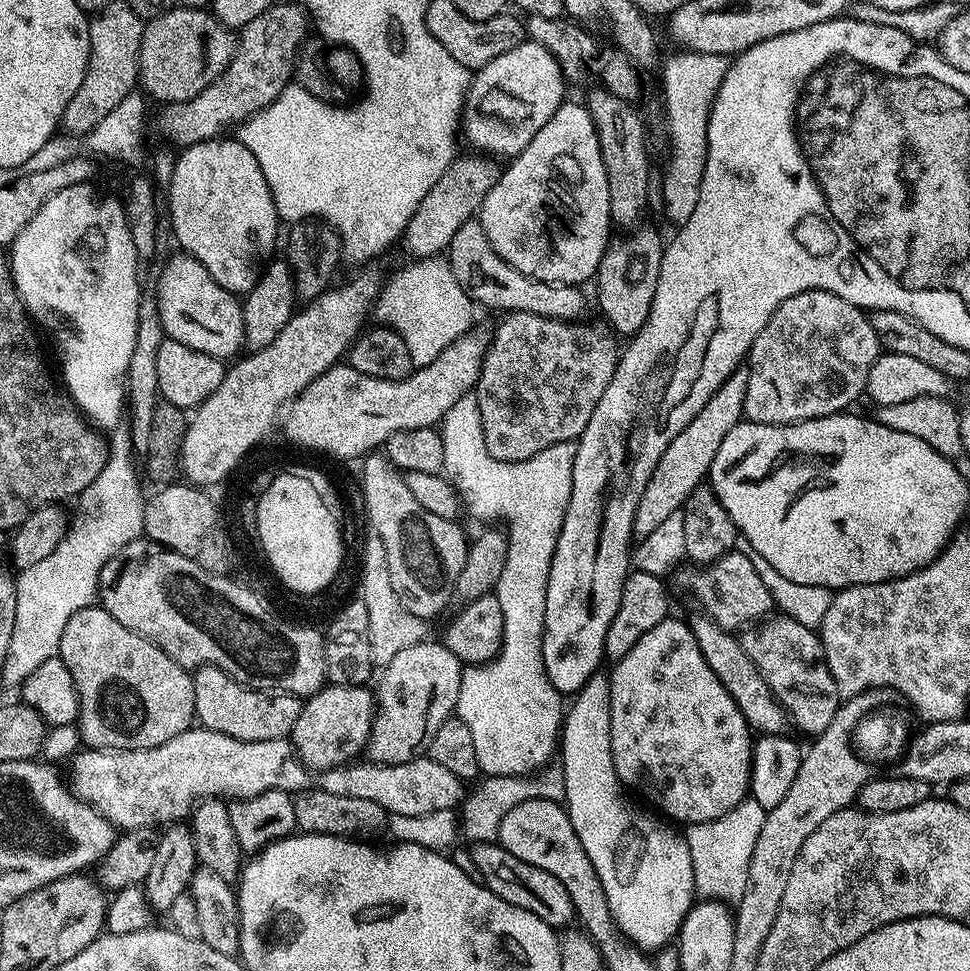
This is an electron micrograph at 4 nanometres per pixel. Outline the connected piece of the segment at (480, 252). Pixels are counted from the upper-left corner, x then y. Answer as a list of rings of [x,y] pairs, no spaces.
[[[470,218],[455,231],[446,249],[446,259],[455,281],[472,299],[473,305],[498,308],[504,314],[529,312],[539,316],[550,316],[555,320],[571,319],[575,317],[572,315],[584,306],[584,296],[580,293],[579,287],[567,282],[547,284],[541,280],[533,280],[530,276],[523,276],[514,270],[499,256],[494,246],[490,246],[490,238],[486,238],[479,219]]]

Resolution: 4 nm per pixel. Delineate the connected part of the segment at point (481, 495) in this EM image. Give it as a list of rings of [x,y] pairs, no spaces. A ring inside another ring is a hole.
[[[472,394],[458,398],[458,402],[450,406],[442,421],[442,435],[444,465],[447,473],[452,474],[450,478],[455,489],[462,493],[463,503],[468,503],[469,510],[476,516],[485,516],[488,520],[505,520],[508,523],[504,564],[494,589],[498,606],[502,606],[504,615],[504,649],[491,664],[468,666],[461,671],[454,716],[455,719],[466,722],[467,728],[470,729],[477,769],[481,773],[484,771],[484,776],[488,778],[514,778],[525,773],[522,771],[530,767],[535,760],[543,758],[544,751],[548,748],[548,739],[555,732],[557,735],[558,721],[562,716],[562,708],[556,705],[558,693],[548,681],[544,669],[542,642],[546,618],[546,586],[572,493],[576,444],[552,444],[525,460],[494,458],[484,441],[478,402]]]

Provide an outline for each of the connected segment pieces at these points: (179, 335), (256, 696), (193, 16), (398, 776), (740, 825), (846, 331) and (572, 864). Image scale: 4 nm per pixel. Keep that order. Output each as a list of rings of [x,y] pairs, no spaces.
[[[192,254],[172,256],[160,272],[160,281],[156,284],[155,315],[164,328],[165,337],[182,342],[182,346],[200,349],[211,356],[221,358],[235,357],[236,347],[241,347],[244,331],[244,310],[241,301],[233,293],[227,292],[218,282],[214,282],[211,273],[203,261]]]
[[[205,666],[195,669],[192,676],[196,720],[203,727],[218,734],[230,734],[232,738],[246,742],[270,742],[291,737],[294,722],[298,722],[301,697],[285,692],[261,692],[258,688],[247,688],[233,676],[222,670]]]
[[[177,6],[147,21],[140,42],[139,87],[164,104],[177,104],[201,92],[210,79],[208,20],[210,16],[205,9]]]
[[[427,758],[407,760],[401,764],[374,764],[363,762],[353,768],[337,766],[323,773],[323,791],[342,794],[346,798],[366,798],[366,802],[378,802],[391,815],[434,814],[434,810],[455,809],[465,799],[465,781],[456,773],[438,766]]]
[[[745,798],[741,804],[734,806],[734,810],[722,814],[722,818],[687,825],[686,839],[690,846],[690,862],[694,866],[695,895],[701,901],[721,900],[729,906],[740,903],[745,893],[750,858],[761,833],[765,813],[766,809],[758,806],[756,800]]]
[[[818,288],[794,294],[783,300],[774,314],[770,314],[770,322],[766,322],[762,334],[758,334],[748,352],[748,385],[743,419],[754,424],[795,424],[843,413],[847,404],[862,396],[868,370],[881,352],[880,339],[878,334],[874,334],[874,326],[870,326],[865,309],[856,308],[838,298],[838,294]]]
[[[544,799],[524,800],[521,804],[511,805],[497,825],[495,839],[506,850],[510,850],[514,858],[522,858],[522,862],[530,862],[530,866],[538,866],[538,870],[546,870],[546,874],[554,874],[554,878],[566,886],[566,894],[570,894],[575,915],[580,915],[580,924],[588,936],[596,942],[608,940],[614,933],[614,925],[589,849],[581,836],[574,834],[574,826],[565,805]]]

